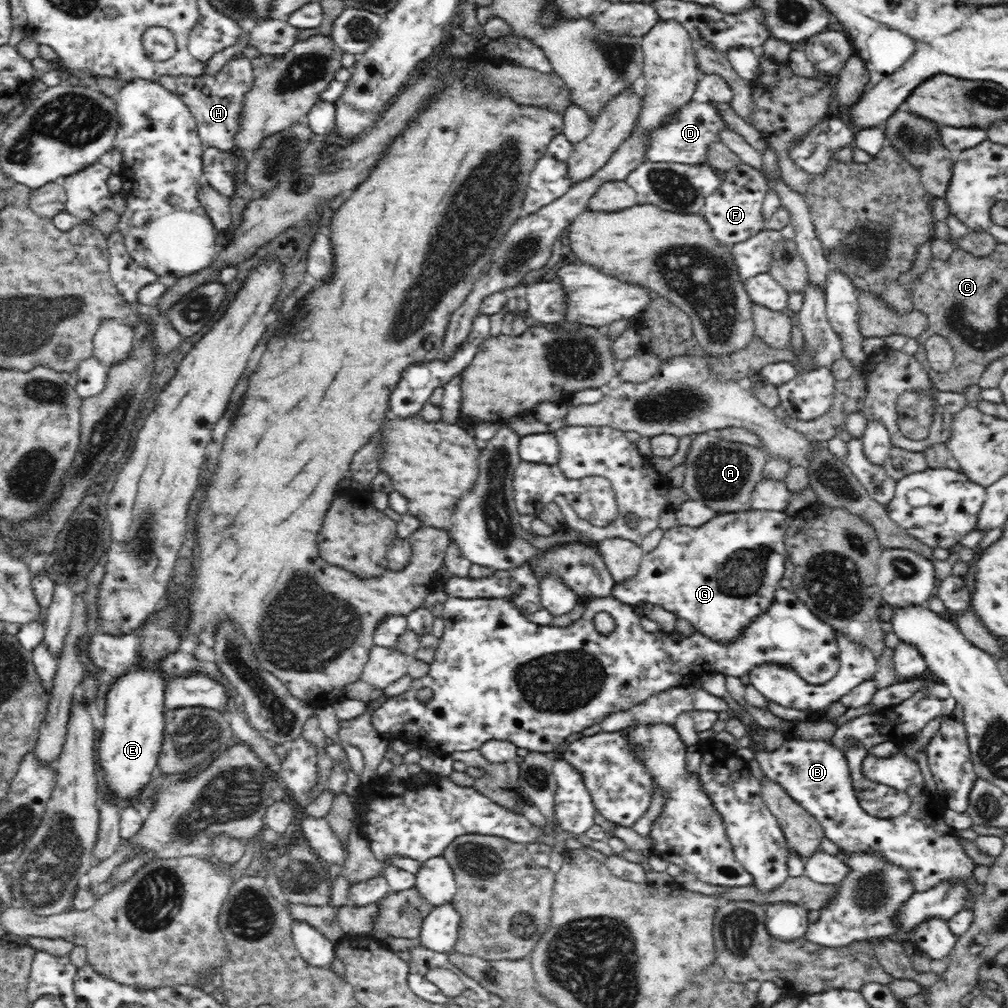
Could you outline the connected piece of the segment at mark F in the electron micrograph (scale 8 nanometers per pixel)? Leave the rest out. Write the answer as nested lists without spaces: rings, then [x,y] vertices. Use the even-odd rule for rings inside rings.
[[[742,162],[733,170],[722,173],[721,187],[712,196],[708,196],[702,210],[716,240],[723,246],[732,248],[765,230],[762,206],[769,191],[768,181],[761,172]]]

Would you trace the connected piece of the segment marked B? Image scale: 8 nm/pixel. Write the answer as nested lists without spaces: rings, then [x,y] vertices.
[[[788,736],[775,751],[756,752],[756,761],[765,778],[778,783],[798,804],[802,805],[824,829],[825,836],[842,852],[862,852],[874,849],[892,864],[901,865],[912,876],[917,893],[926,892],[954,876],[972,876],[974,860],[958,843],[958,834],[942,818],[942,807],[926,787],[918,763],[899,750],[896,754],[878,758],[868,754],[866,776],[876,783],[904,791],[912,800],[909,810],[891,819],[870,816],[860,806],[851,780],[846,757],[830,741]]]

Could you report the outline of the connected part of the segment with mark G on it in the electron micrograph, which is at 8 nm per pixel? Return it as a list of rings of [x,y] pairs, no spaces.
[[[750,508],[717,514],[698,528],[682,525],[671,527],[664,531],[658,546],[642,557],[638,572],[631,579],[613,586],[611,596],[624,604],[641,605],[648,602],[661,606],[677,618],[688,620],[697,632],[712,641],[734,641],[754,618],[768,612],[770,604],[774,602],[774,594],[784,576],[786,520],[790,520],[790,515],[785,512]]]

